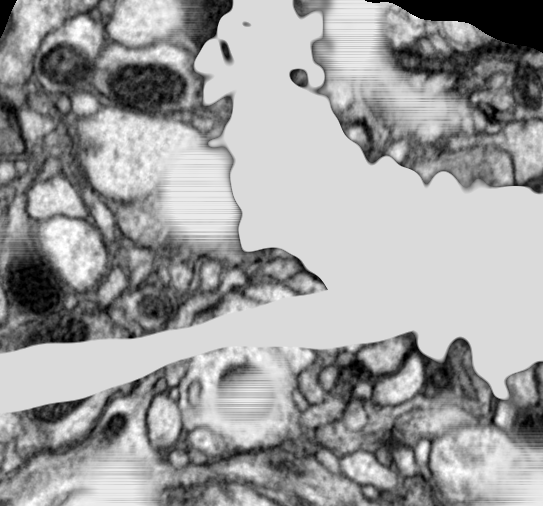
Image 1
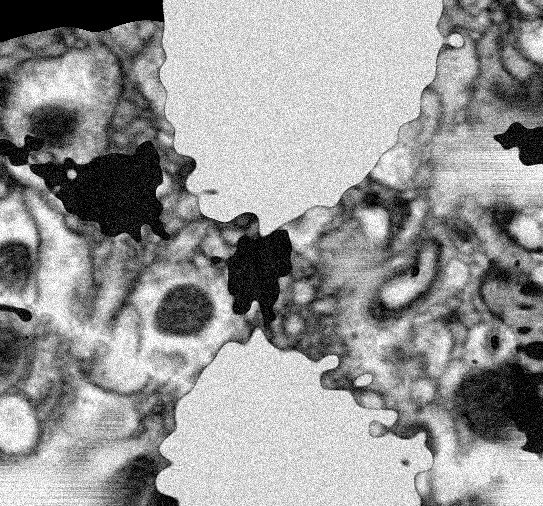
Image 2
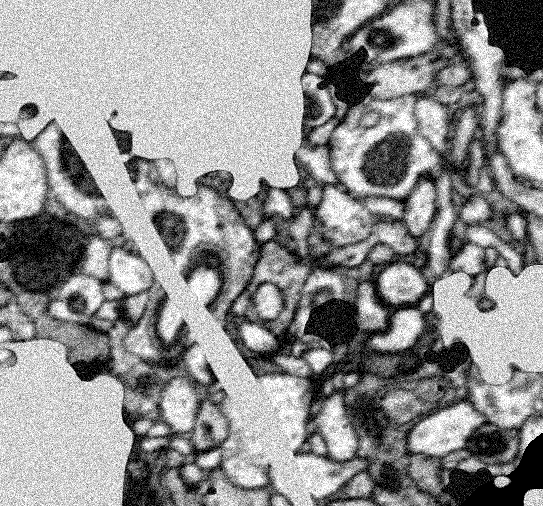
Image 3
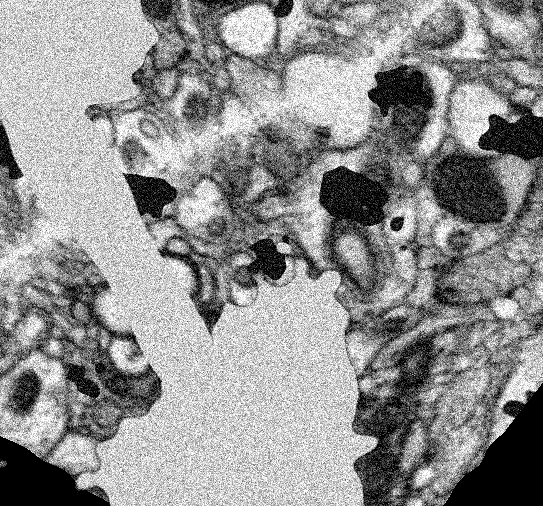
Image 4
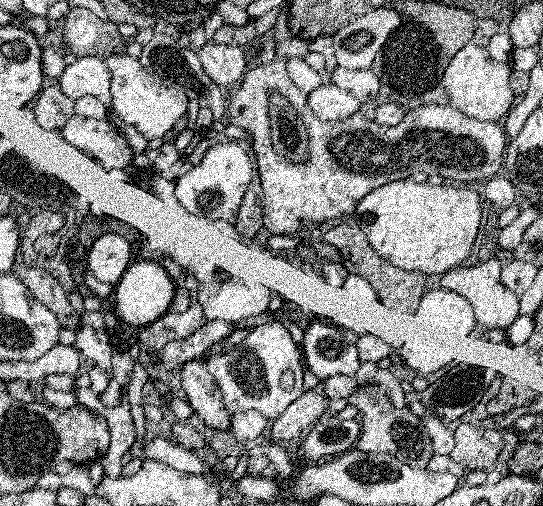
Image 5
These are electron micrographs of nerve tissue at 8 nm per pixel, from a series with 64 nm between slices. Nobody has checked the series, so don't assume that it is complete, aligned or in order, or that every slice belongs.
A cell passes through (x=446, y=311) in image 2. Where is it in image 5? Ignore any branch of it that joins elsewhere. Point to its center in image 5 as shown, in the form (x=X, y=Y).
(x=306, y=80)

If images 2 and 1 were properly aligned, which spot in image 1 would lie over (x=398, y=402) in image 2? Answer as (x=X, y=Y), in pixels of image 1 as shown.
(x=201, y=115)

